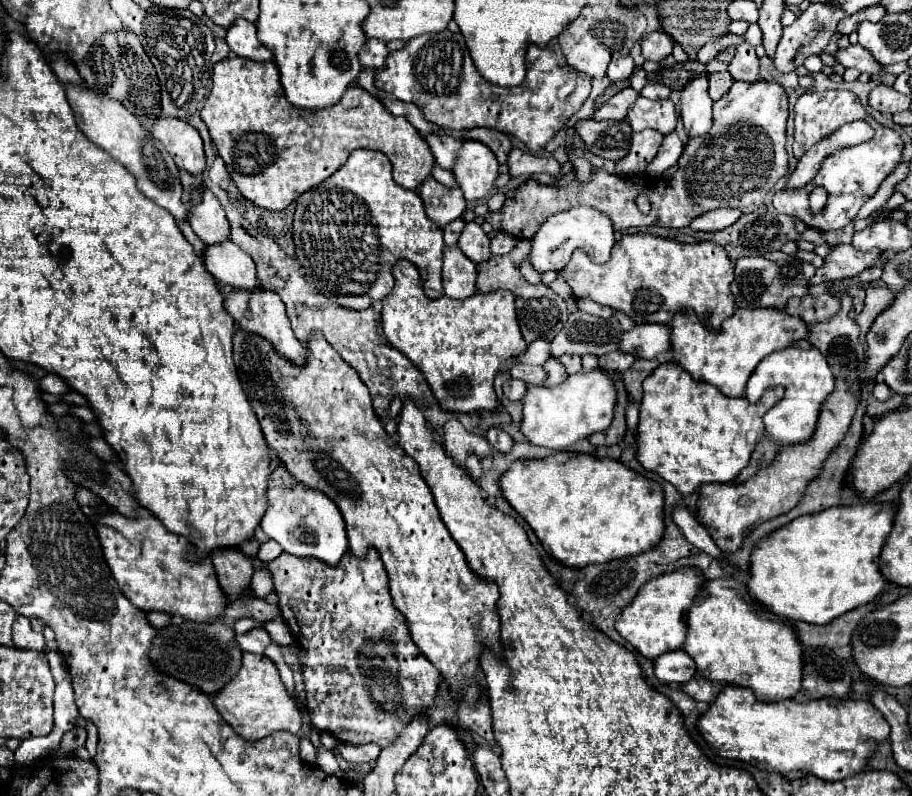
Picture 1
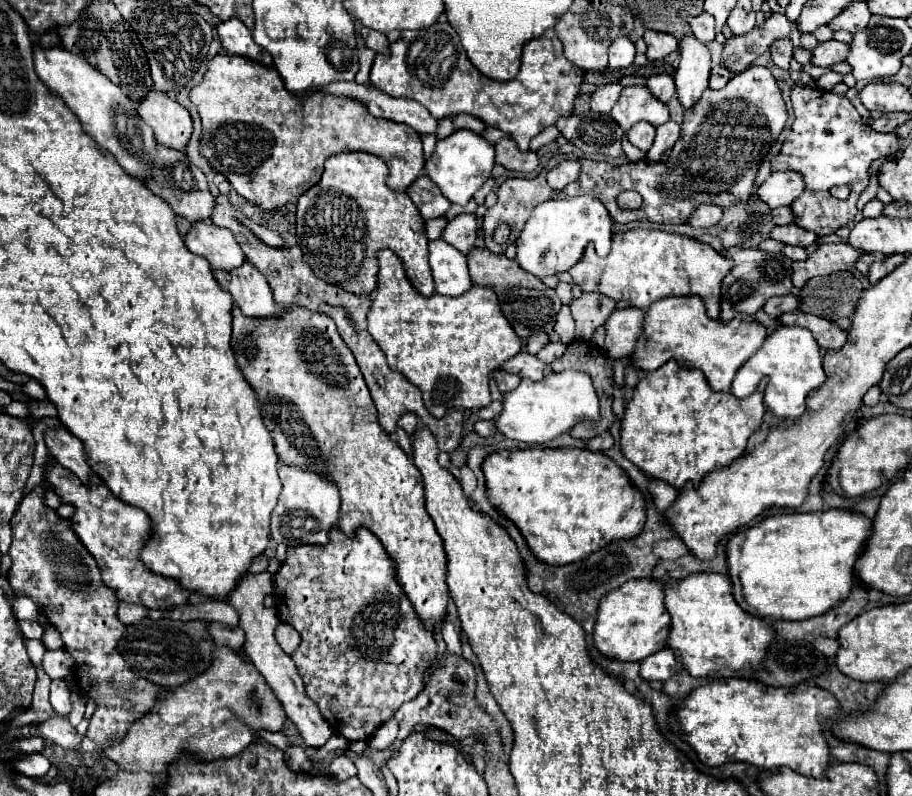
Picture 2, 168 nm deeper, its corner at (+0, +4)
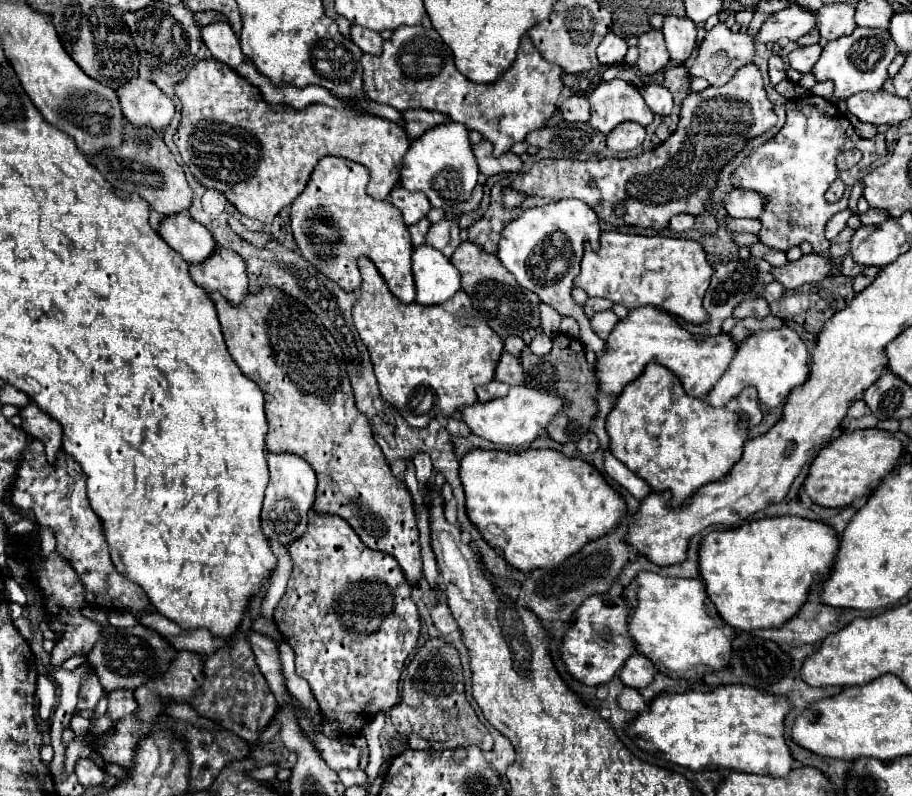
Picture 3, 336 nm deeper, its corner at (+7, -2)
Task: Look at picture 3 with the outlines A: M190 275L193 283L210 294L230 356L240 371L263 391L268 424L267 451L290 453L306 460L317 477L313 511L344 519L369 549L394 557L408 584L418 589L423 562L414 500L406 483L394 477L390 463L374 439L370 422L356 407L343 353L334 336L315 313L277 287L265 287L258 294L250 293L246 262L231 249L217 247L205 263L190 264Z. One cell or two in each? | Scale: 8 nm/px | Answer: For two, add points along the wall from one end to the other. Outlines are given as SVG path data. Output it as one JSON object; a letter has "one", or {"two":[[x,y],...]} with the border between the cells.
{"A":{"two":[[249,292],[238,304],[233,304],[217,291],[210,294]]}}

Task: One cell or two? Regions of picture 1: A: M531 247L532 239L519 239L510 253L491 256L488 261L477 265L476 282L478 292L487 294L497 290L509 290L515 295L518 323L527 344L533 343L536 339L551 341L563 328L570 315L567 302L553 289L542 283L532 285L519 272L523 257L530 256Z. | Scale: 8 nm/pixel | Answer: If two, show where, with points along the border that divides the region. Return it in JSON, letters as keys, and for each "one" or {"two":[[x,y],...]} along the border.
{"A":"one"}

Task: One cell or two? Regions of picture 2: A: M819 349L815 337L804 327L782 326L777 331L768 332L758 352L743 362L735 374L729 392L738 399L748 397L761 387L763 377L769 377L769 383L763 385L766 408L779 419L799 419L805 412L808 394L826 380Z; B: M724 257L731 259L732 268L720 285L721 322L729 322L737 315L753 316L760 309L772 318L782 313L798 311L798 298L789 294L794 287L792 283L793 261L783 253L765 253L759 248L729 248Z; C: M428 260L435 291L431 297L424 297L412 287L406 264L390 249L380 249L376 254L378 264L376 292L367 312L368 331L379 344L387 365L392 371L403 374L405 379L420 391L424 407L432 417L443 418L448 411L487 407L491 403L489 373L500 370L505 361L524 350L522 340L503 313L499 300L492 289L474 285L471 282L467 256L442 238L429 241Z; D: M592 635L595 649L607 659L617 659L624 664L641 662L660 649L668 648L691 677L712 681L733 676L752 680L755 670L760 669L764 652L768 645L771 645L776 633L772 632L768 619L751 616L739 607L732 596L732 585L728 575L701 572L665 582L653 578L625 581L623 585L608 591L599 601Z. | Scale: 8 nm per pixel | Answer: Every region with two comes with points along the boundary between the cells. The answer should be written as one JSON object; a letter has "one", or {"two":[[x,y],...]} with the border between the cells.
{"A":"one","B":{"two":[[788,294],[771,296],[762,305],[762,308]]},"C":{"two":[[473,285],[456,296],[434,293]]},"D":{"two":[[664,582],[663,603],[670,627],[664,642],[666,647]]}}

